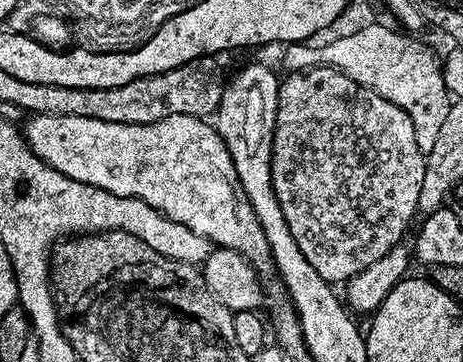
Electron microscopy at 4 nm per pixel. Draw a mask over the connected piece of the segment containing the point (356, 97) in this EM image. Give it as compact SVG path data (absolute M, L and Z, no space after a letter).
M311 67L308 71L295 71L285 76L280 80L277 88L277 120L271 157L271 181L275 189L275 197L279 201L279 209L283 209L287 229L291 229L291 237L295 237L295 245L299 245L299 253L303 253L303 257L311 261L319 277L323 277L330 285L341 285L363 269L367 269L375 261L379 261L379 257L383 257L391 248L396 247L406 238L405 230L408 229L413 215L418 214L419 189L423 189L426 156L415 141L415 125L411 125L411 117L407 117L407 113L403 113L399 105L379 97L379 93L359 85L339 69Z

